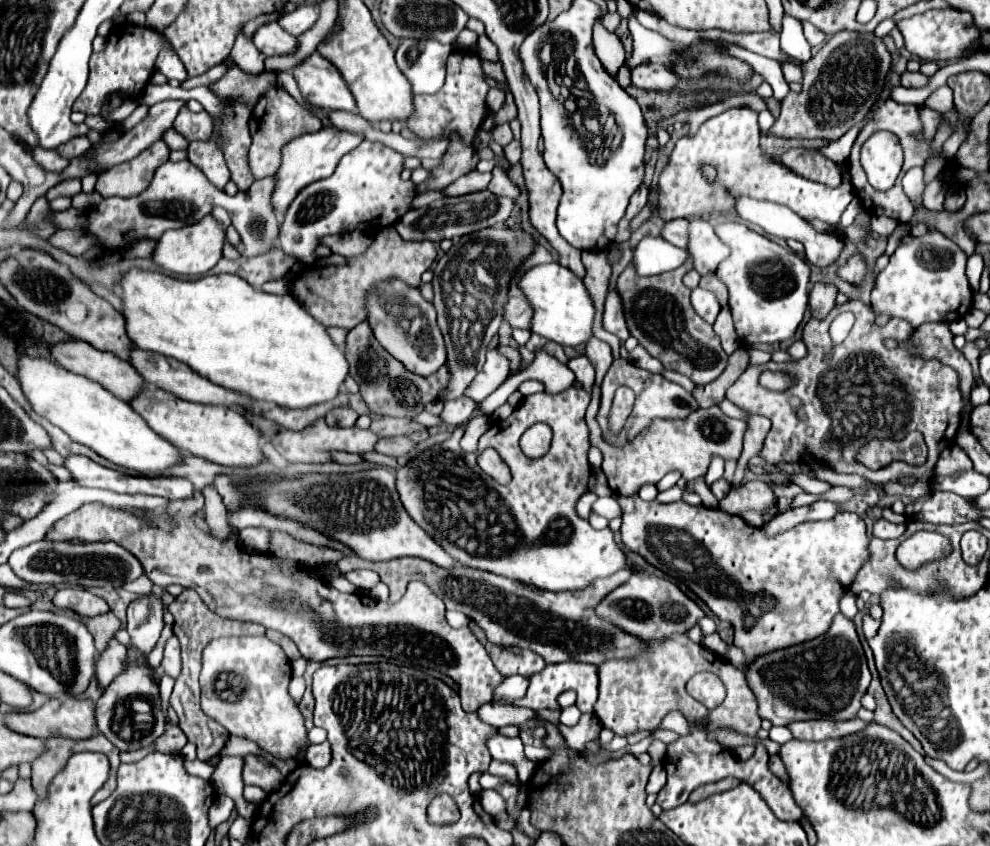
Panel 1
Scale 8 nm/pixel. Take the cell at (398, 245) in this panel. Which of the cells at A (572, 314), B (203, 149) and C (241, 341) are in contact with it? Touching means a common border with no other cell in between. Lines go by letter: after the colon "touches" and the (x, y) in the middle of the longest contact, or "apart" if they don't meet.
A: apart
B: apart
C: touches (307, 311)

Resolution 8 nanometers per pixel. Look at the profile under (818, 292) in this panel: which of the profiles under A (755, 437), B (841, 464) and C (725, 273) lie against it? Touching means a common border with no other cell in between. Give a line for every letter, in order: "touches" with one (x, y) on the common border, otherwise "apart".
A: apart
B: touches (826, 316)
C: touches (807, 294)

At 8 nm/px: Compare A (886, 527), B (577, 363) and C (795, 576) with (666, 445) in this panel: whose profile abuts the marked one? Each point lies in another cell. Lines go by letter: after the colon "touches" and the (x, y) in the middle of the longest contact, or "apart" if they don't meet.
A: apart
B: touches (594, 371)
C: touches (626, 494)

